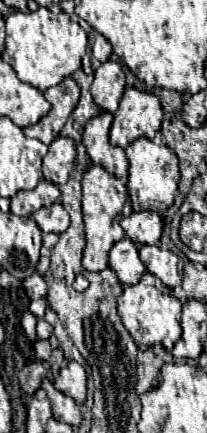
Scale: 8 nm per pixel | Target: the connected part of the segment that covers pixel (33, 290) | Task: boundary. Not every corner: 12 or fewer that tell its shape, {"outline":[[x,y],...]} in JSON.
{"outline":[[39,272],[23,280],[31,300],[47,294],[47,284]]}

